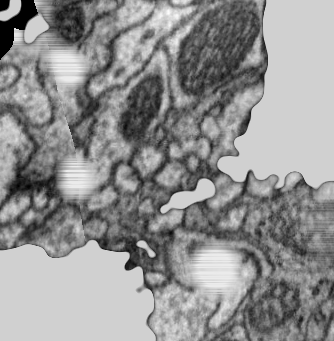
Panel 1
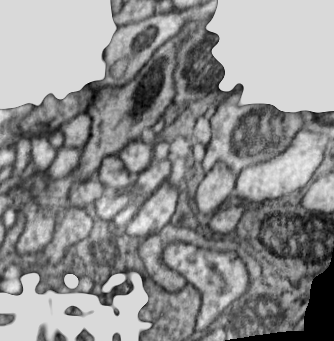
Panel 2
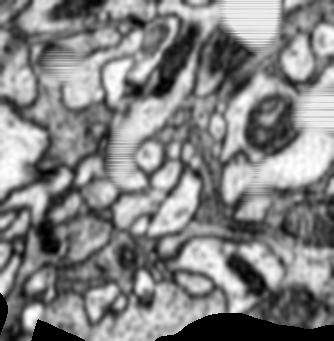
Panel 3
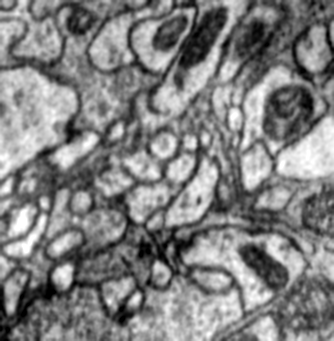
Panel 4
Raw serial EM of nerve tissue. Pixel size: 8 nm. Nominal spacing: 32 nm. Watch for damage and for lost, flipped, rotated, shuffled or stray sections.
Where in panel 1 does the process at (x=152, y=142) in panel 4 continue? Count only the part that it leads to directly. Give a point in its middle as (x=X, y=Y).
(x=149, y=158)

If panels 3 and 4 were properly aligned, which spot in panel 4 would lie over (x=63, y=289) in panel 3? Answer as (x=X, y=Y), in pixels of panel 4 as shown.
(x=79, y=281)

